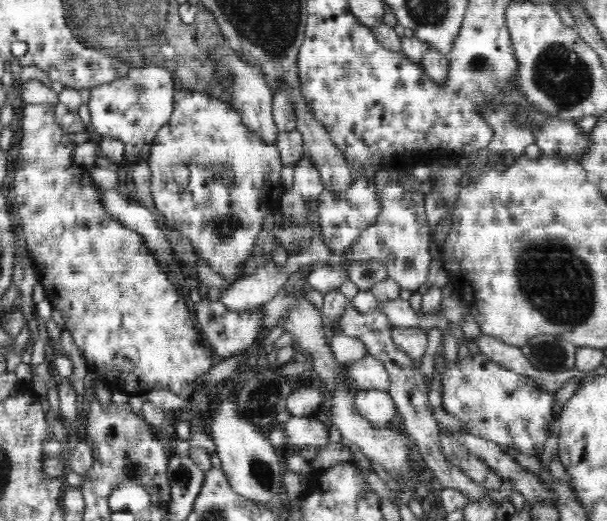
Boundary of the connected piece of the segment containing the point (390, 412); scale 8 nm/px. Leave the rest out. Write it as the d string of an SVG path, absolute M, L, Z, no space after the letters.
M359 390L354 393L353 402L357 413L375 428L390 427L392 422L398 419L395 402L385 390Z

